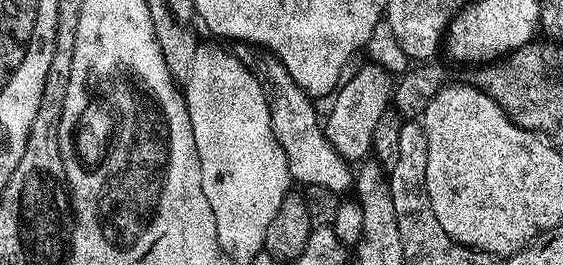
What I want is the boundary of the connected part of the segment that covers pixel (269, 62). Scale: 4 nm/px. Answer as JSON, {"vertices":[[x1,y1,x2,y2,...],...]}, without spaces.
{"vertices":[[250,44,244,45,241,51,243,65,255,74,265,92,265,100,269,104,271,123,279,147,285,152,289,172,296,183,303,182,304,187,320,186,329,188,329,192,343,196,355,184,355,174,352,163,347,162,329,144,327,131,321,121,321,115,315,110,311,95,301,89,289,76,285,64,270,50,256,48]]}

